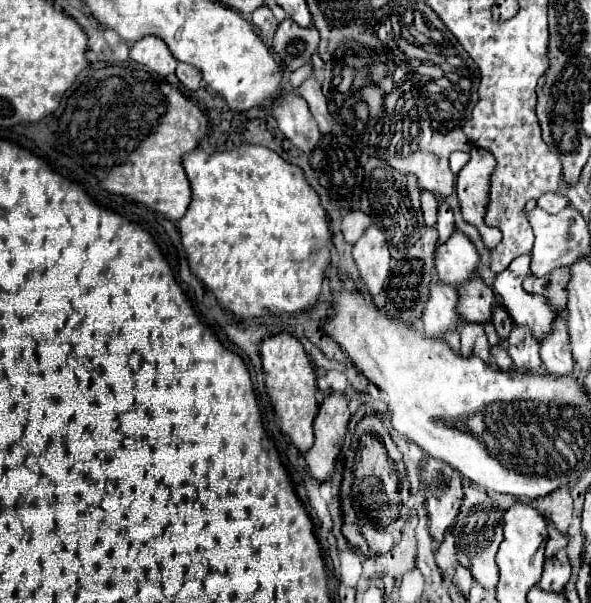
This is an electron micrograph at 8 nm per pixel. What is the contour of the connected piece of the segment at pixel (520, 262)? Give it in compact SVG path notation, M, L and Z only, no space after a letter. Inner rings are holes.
M518 256L510 262L510 266L496 274L492 290L500 296L500 304L506 308L514 324L530 326L536 338L542 338L550 332L554 318L558 312L546 304L542 296L530 294L522 288L522 280L530 272L530 256Z

